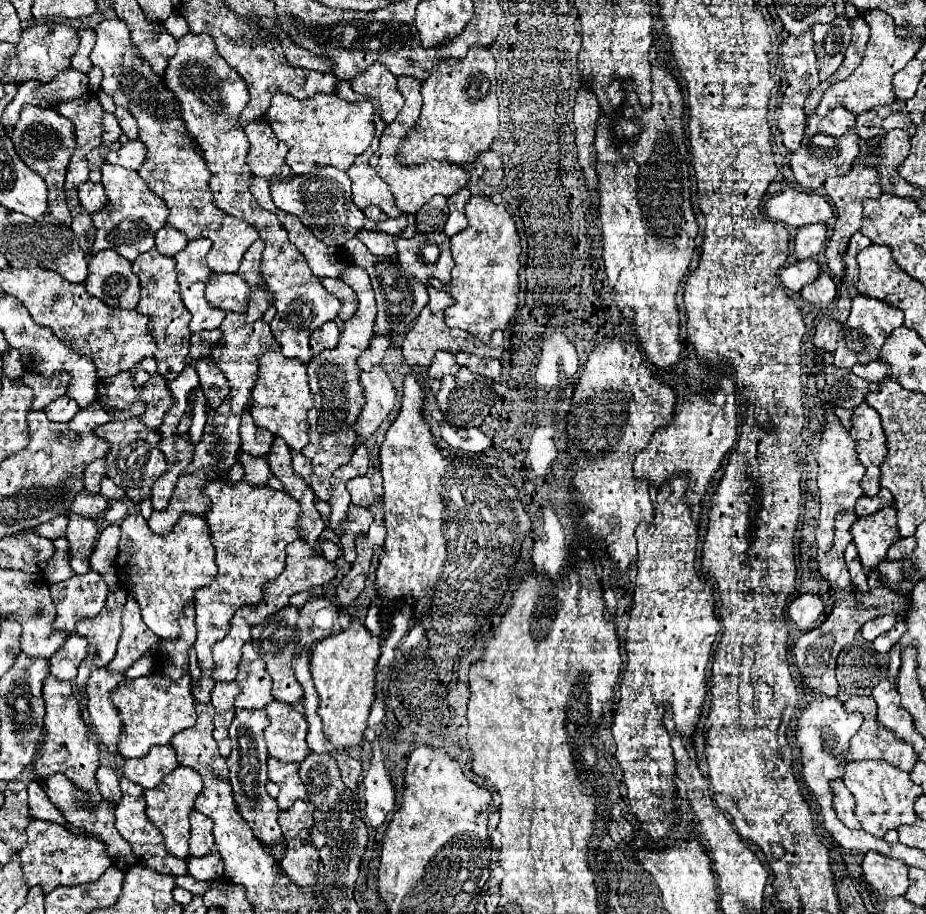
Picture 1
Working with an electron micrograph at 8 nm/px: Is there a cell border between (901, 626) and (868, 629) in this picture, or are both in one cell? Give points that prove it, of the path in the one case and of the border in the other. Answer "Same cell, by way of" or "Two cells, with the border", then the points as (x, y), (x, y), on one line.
Two cells, with the border (871, 644), (873, 643), (873, 640), (875, 640), (875, 638), (878, 638), (880, 635), (887, 633), (895, 625), (895, 623), (898, 621), (900, 617)

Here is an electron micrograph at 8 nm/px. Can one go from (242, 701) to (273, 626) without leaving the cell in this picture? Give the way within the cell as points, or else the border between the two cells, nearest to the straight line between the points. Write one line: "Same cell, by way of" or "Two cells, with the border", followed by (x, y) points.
Two cells, with the border (250, 641), (255, 652), (258, 652), (259, 656), (265, 661), (267, 672), (271, 675), (274, 701)

